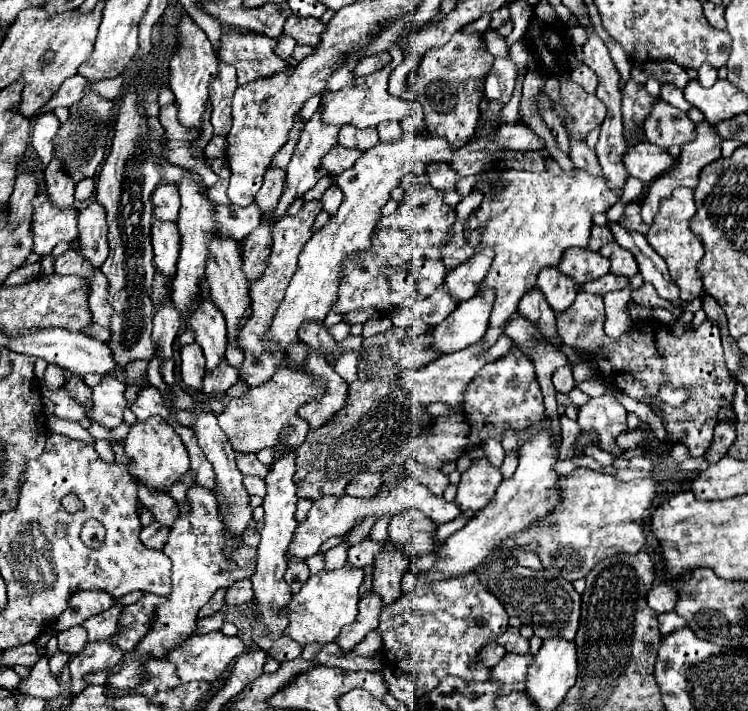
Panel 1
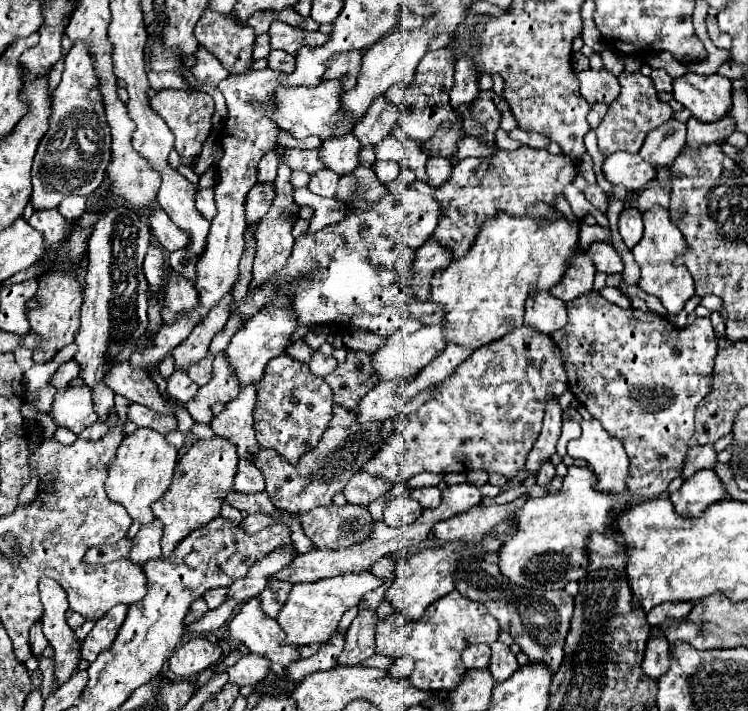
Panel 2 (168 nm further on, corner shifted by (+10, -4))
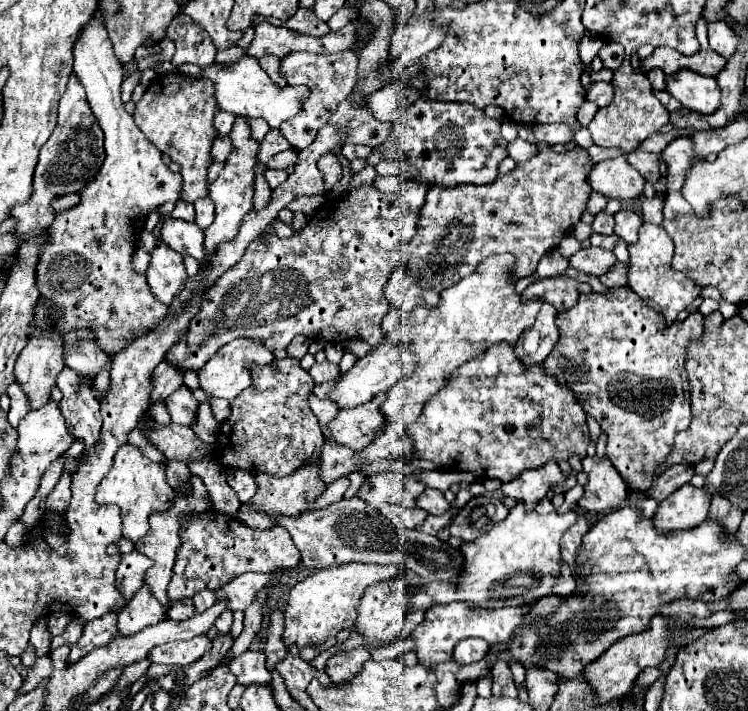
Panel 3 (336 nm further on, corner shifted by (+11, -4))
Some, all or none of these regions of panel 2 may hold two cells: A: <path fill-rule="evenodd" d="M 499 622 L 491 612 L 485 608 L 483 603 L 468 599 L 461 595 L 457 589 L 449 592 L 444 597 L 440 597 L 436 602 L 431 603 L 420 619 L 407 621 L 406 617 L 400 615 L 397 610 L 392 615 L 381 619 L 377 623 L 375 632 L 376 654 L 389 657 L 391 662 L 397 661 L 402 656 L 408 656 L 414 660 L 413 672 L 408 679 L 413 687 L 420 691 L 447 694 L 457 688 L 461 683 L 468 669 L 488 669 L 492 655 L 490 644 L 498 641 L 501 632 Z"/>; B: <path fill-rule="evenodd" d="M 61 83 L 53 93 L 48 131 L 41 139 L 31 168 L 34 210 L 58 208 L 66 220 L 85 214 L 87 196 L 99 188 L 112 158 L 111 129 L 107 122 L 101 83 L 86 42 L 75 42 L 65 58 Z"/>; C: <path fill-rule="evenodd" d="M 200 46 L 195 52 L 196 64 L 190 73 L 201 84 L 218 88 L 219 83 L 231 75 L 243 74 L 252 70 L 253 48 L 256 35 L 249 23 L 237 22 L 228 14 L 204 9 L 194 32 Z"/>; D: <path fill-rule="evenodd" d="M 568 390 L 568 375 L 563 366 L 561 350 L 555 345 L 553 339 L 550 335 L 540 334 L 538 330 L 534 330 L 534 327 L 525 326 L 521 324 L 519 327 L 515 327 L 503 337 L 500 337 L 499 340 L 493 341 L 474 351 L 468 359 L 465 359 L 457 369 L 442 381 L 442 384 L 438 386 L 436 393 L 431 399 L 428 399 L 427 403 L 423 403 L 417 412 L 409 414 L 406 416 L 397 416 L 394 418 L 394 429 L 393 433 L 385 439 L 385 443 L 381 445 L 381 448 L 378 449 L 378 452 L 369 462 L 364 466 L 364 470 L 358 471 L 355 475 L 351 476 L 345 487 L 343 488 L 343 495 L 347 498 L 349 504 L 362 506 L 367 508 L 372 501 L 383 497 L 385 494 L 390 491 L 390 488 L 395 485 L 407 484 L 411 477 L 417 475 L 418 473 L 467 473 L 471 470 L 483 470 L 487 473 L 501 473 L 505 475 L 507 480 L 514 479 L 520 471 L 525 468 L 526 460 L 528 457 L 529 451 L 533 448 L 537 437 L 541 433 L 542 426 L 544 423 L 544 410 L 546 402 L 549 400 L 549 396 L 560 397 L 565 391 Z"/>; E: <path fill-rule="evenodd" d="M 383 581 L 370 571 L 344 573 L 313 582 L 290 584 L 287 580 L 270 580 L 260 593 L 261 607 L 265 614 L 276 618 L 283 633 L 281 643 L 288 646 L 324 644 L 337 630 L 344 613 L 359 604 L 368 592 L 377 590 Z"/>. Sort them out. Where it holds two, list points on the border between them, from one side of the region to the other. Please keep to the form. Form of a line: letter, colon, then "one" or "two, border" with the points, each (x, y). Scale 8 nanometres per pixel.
A: two, border (489, 644), (472, 644), (461, 652), (461, 662), (466, 669)
B: two, border (86, 196), (79, 194), (68, 195), (58, 205), (58, 208)
C: two, border (200, 46), (208, 50), (230, 73)
D: two, border (363, 470), (368, 474), (382, 478), (390, 487)
E: two, border (293, 584), (284, 601), (276, 618)

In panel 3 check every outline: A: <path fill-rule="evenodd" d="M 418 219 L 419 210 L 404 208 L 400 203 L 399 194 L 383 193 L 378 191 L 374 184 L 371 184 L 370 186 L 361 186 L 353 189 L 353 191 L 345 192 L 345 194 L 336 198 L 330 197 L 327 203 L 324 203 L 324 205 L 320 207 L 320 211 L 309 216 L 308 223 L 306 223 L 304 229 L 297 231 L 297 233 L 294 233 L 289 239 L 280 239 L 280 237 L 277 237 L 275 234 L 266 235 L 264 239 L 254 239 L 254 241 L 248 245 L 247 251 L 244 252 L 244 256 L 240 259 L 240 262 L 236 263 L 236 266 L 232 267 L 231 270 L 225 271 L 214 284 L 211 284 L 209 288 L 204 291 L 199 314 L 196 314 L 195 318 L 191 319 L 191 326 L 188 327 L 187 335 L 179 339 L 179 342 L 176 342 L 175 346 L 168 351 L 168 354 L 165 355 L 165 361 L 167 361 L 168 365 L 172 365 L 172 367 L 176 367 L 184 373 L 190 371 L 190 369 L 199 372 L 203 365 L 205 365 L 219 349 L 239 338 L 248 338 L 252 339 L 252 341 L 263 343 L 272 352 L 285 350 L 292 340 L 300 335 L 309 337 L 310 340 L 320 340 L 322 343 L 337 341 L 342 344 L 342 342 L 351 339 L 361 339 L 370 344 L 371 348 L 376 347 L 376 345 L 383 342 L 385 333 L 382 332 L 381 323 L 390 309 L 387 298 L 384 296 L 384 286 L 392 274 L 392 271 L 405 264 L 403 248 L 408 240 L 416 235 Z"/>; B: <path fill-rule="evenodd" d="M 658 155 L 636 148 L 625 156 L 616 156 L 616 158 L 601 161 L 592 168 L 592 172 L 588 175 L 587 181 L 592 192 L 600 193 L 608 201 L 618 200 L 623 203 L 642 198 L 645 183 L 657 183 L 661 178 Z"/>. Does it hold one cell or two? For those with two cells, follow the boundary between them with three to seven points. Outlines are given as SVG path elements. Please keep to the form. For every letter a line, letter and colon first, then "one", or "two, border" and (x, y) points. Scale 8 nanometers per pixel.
A: one
B: two, border (626, 155), (627, 161), (646, 181)

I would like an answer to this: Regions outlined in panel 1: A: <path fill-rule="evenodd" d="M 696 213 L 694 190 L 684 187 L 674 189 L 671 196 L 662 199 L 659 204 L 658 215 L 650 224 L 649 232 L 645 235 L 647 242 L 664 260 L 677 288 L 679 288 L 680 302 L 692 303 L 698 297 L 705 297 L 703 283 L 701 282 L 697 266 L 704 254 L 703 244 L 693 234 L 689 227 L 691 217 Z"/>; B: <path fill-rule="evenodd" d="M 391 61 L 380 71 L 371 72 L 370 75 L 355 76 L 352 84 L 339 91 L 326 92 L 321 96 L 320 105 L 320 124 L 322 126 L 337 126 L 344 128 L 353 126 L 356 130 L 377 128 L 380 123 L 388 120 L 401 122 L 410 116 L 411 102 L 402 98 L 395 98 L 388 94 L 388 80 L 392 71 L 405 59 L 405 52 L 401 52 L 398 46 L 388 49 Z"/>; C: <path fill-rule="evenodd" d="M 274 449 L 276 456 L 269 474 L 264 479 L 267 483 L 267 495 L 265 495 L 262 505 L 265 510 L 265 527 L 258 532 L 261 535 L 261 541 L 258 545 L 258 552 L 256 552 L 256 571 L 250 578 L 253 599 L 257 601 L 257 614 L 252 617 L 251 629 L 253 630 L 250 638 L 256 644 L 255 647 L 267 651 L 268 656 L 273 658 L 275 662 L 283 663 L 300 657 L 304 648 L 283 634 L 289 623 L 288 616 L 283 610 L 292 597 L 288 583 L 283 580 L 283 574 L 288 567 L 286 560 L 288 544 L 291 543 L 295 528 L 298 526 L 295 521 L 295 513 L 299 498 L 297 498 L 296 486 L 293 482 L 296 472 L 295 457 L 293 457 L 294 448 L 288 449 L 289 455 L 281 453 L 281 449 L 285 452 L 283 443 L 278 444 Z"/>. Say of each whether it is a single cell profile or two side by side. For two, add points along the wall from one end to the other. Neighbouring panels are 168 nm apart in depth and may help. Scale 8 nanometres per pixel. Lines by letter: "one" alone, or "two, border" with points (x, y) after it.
A: one
B: one
C: one

